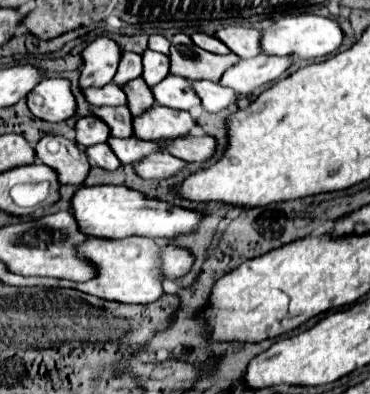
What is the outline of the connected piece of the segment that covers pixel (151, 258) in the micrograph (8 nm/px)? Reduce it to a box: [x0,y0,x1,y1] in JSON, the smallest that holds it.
[21,236,195,304]

